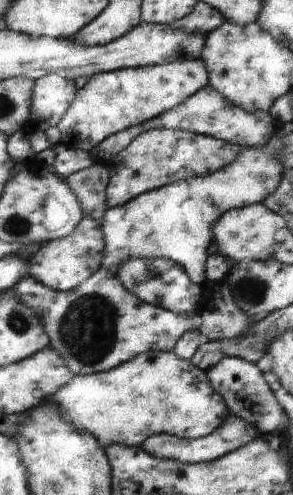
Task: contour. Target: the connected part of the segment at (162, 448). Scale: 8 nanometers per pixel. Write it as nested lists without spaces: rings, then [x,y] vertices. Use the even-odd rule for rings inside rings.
[[[232,413],[228,416],[225,423],[213,434],[206,435],[202,438],[183,439],[169,434],[159,434],[149,439],[146,439],[140,447],[144,448],[146,452],[161,459],[177,460],[190,464],[211,463],[224,455],[230,454],[240,447],[254,442],[260,436],[258,429],[249,422],[246,422],[240,417],[235,417]]]

